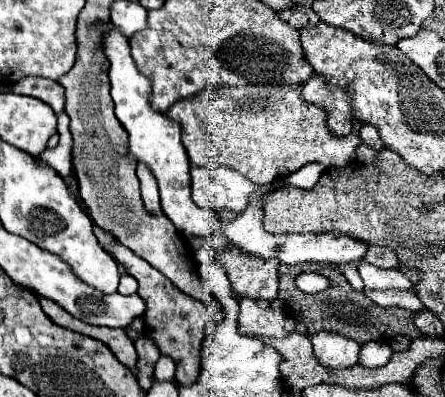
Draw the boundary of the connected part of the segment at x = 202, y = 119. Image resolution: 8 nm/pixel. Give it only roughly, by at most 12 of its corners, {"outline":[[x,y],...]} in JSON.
{"outline":[[302,86],[206,90],[168,118],[196,166],[272,184],[354,160]]}

